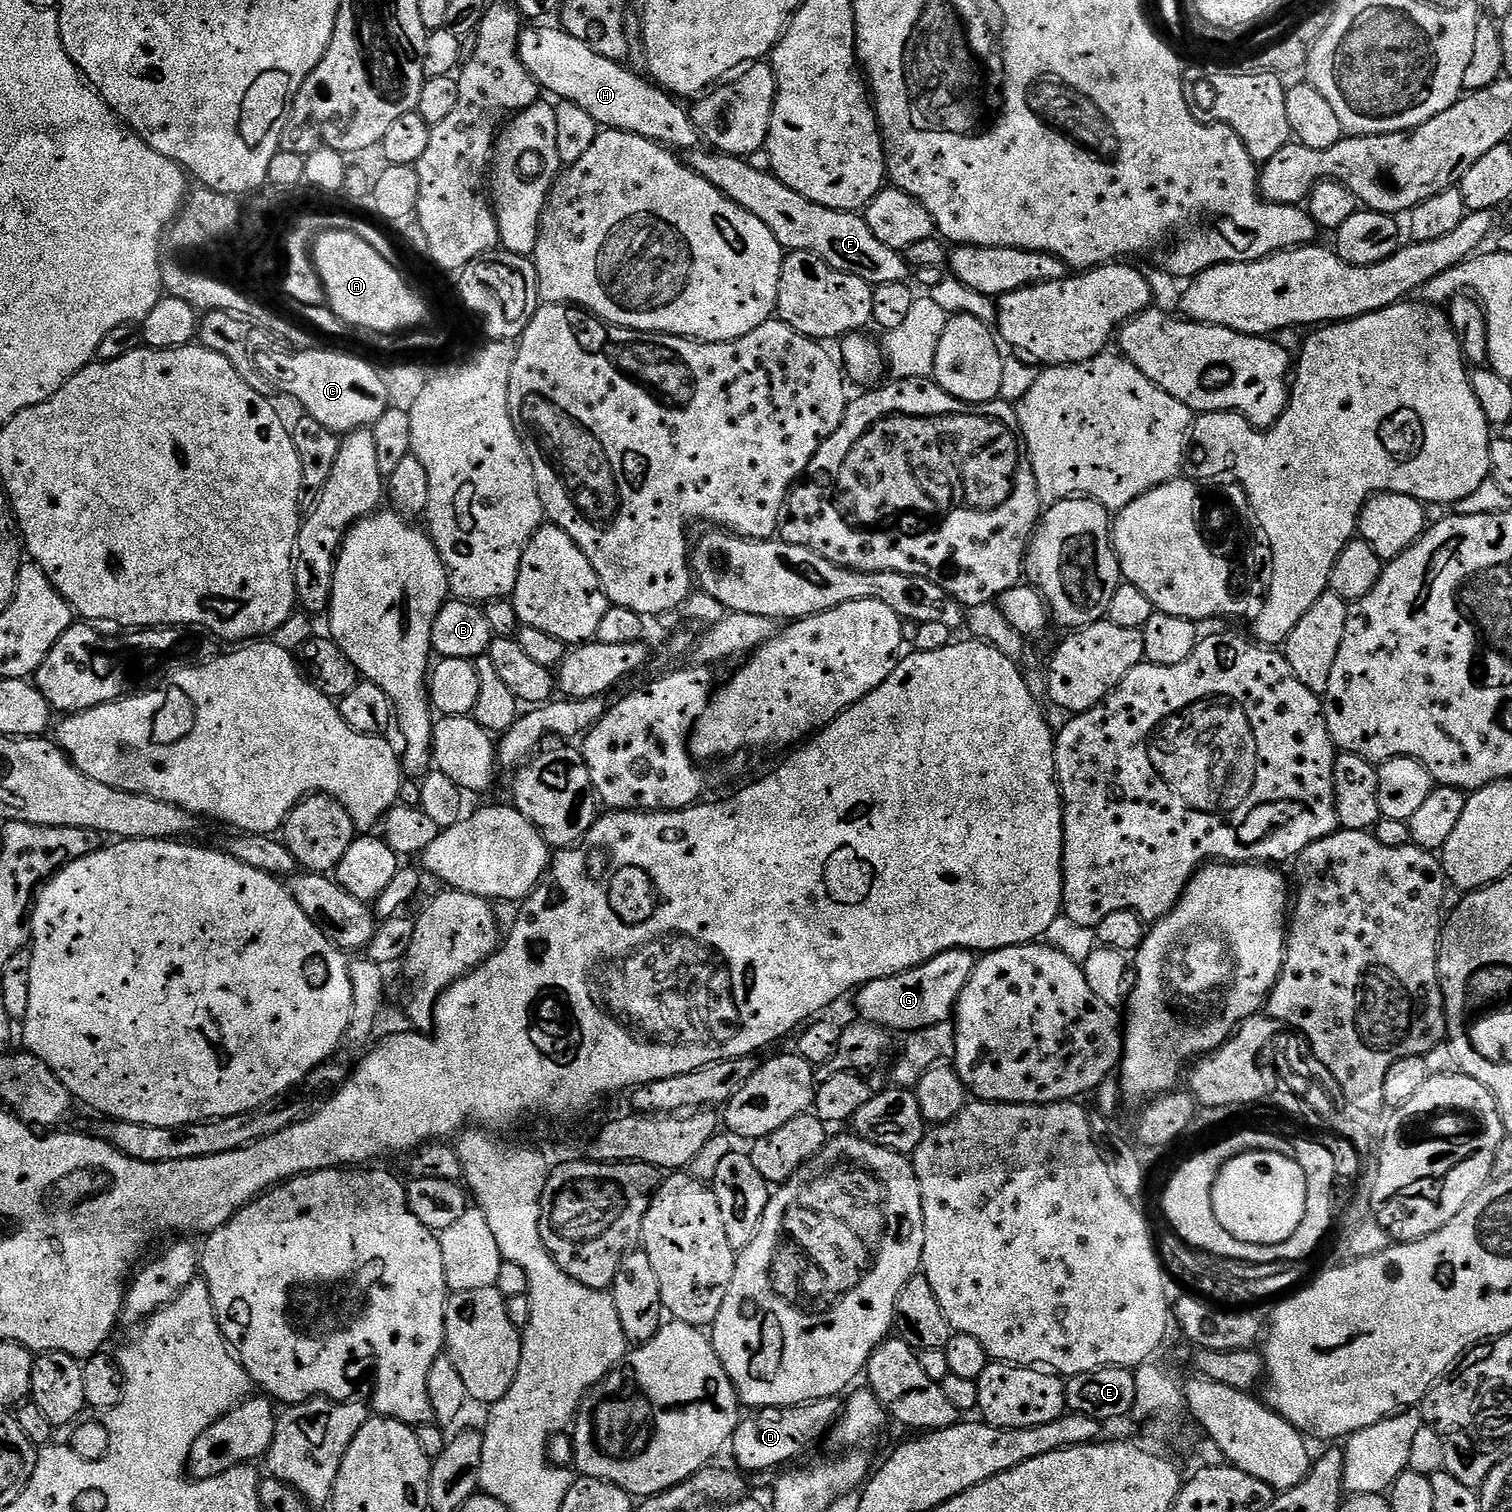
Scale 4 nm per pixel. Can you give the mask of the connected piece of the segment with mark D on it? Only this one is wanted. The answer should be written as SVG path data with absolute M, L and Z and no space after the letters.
M835 1396L795 1404L789 1408L761 1408L745 1415L730 1441L730 1453L737 1469L745 1473L764 1472L779 1464L791 1465L795 1456L800 1456L820 1435L833 1427L842 1411L842 1404Z

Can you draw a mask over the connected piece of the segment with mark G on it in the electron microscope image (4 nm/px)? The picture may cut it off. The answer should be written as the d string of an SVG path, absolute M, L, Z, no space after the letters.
M955 948L896 976L866 982L854 992L856 1012L860 1015L857 1017L865 1024L876 1024L892 1034L907 1034L926 1026L949 1023L962 990L966 990L966 982L970 982L970 974L974 974L977 959L977 953Z

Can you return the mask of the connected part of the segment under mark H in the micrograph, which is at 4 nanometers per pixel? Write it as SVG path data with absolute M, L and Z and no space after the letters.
M559 26L525 27L520 33L518 54L522 66L526 66L526 70L530 70L532 77L536 79L537 84L547 95L549 92L550 95L556 96L557 101L569 100L582 106L582 110L586 110L586 114L590 114L590 118L594 118L594 122L601 129L629 132L635 136L652 140L655 144L669 150L677 150L676 148L691 150L701 147L702 137L696 128L696 123L692 121L691 111L687 107L683 108L680 105L683 103L677 97L673 96L671 92L665 92L651 79L645 78L643 75L640 77L638 73L623 68L625 65L621 61L602 58L602 54L590 50L590 46L586 46L586 42L578 42L578 38L574 38L563 28Z

